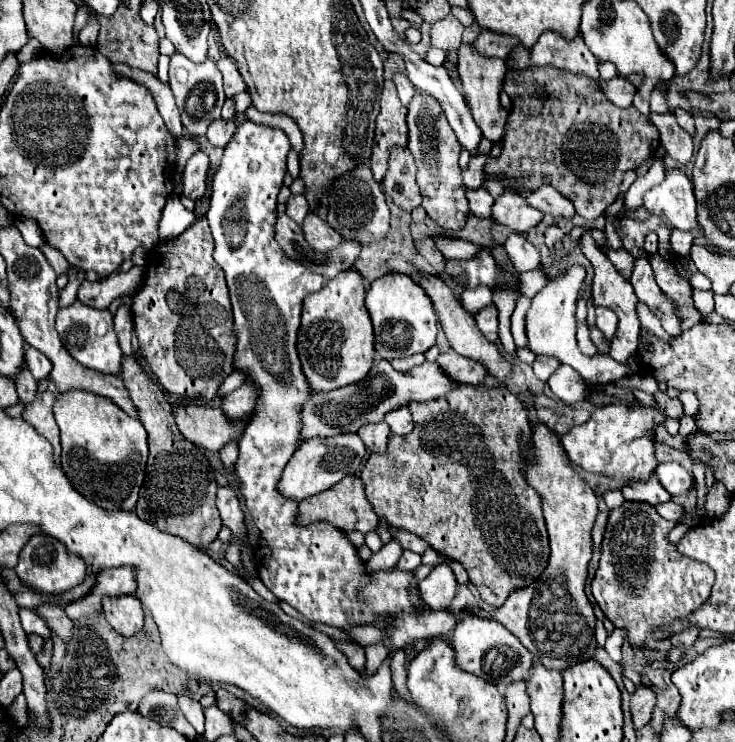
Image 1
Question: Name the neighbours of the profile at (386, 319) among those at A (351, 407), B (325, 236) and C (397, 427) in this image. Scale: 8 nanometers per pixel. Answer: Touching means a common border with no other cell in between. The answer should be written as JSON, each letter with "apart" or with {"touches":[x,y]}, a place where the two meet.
{"A":{"touches":[383,358]},"B":"apart","C":"apart"}

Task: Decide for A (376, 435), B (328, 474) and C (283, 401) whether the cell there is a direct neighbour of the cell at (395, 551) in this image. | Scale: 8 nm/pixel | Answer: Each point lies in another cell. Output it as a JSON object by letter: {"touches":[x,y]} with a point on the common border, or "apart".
{"A":"apart","B":"apart","C":{"touches":[375,572]}}

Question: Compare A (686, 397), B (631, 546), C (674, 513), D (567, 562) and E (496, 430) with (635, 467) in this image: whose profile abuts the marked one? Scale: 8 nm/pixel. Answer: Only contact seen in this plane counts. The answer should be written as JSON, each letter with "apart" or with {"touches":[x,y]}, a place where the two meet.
{"A":{"touches":[681,403]},"B":"apart","C":"apart","D":{"touches":[562,447]},"E":"apart"}

